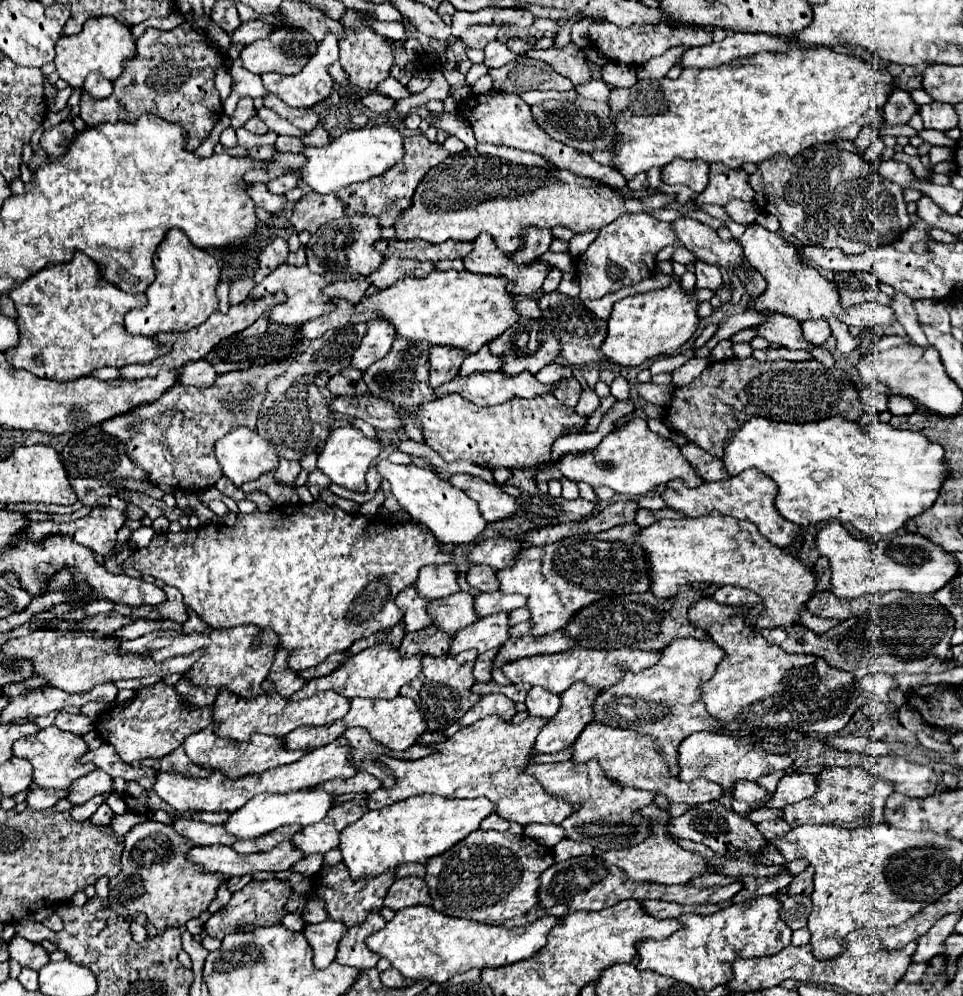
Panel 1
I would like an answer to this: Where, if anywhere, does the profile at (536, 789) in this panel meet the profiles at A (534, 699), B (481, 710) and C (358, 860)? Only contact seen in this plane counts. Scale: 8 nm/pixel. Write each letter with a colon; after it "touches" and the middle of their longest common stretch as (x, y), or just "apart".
A: touches (540, 716)
B: touches (486, 717)
C: touches (439, 796)

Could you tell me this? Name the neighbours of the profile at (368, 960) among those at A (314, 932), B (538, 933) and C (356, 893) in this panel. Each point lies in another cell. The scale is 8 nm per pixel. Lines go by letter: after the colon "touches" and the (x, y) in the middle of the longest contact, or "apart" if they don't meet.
A: touches (338, 944)
B: touches (370, 935)
C: touches (364, 918)

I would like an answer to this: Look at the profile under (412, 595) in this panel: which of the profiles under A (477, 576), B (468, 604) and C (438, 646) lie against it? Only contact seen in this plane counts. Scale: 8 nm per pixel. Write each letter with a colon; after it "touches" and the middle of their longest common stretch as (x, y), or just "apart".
A: apart
B: touches (429, 612)
C: touches (416, 631)

